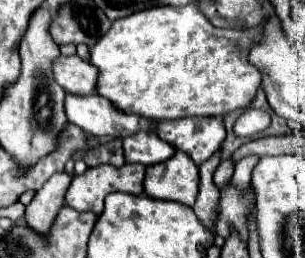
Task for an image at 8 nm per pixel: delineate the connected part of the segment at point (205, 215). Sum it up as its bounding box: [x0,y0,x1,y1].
[193,151,219,227]

